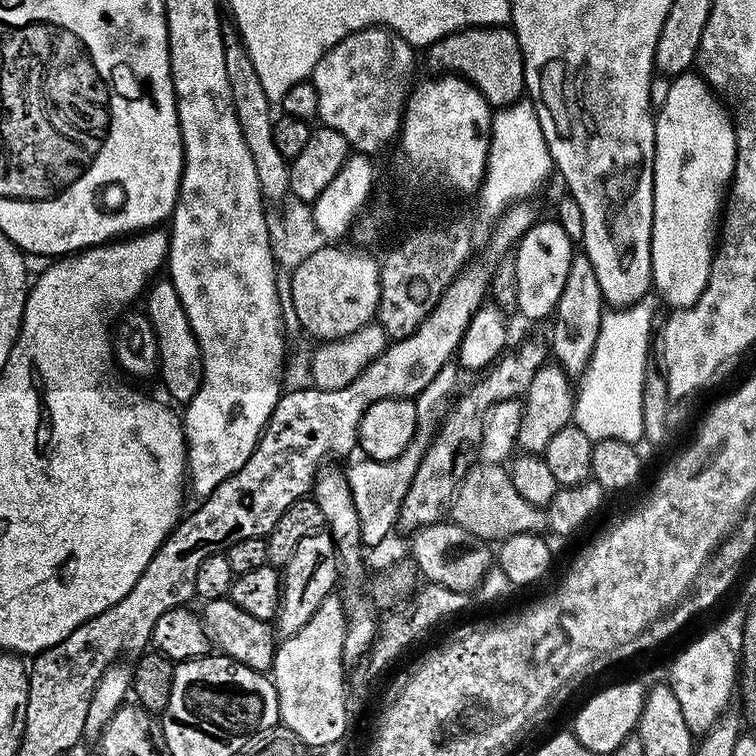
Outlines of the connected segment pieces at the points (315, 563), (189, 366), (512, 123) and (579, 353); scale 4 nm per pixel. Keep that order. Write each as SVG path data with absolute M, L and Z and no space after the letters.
M323 530L303 538L298 546L294 547L293 556L288 564L282 568L280 605L274 619L275 631L281 637L287 638L302 630L302 626L306 626L306 622L314 618L318 606L322 606L324 599L333 595L340 579L340 561L331 533Z
M157 279L155 281L155 284L157 282L156 289L154 289L154 284L146 296L146 301L148 300L146 315L154 326L154 334L158 334L158 342L160 343L158 380L164 383L164 388L168 391L169 398L167 397L167 399L169 401L177 400L180 406L187 406L198 394L198 386L202 386L204 364L200 360L198 338L194 338L194 330L190 330L190 318L186 318L186 310L182 310L178 290L174 290L171 279L163 279Z
M517 102L499 109L492 118L492 130L488 141L488 170L484 183L478 189L480 205L476 208L475 227L491 230L496 224L496 219L511 204L519 204L532 198L532 195L543 186L548 171L551 173L553 168L546 138L542 138L542 126L538 126L538 114L531 103Z
M583 252L575 253L566 276L566 285L563 286L562 294L556 303L556 311L552 316L552 336L548 338L553 359L570 378L581 377L588 368L594 346L597 345L605 302L597 275L594 274L594 266L591 266L588 256Z

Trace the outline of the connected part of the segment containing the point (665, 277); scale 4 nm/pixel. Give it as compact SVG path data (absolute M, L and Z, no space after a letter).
M689 70L687 72L683 72L681 76L673 76L671 77L670 83L672 84L668 88L668 93L664 96L664 105L659 105L658 111L655 113L656 117L656 161L654 162L654 218L652 219L652 282L655 288L655 291L660 291L660 296L665 300L666 303L669 304L669 309L675 310L677 308L688 308L692 304L696 304L698 302L698 298L702 294L702 290L706 286L706 282L708 281L708 275L710 274L710 270L712 269L712 258L714 255L714 249L718 243L718 221L722 216L722 205L726 200L726 193L729 191L730 185L732 183L732 171L736 168L736 129L732 123L732 117L726 111L725 105L722 103L719 96L716 95L715 92L712 91L708 86L708 81L704 79L703 76L697 74L695 71Z

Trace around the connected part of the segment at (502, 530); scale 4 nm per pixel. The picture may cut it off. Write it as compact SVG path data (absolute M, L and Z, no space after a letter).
M473 463L464 475L456 497L452 499L450 520L464 527L480 542L500 542L505 537L527 532L543 533L546 528L545 509L535 508L518 490L514 490L511 471L504 464Z

